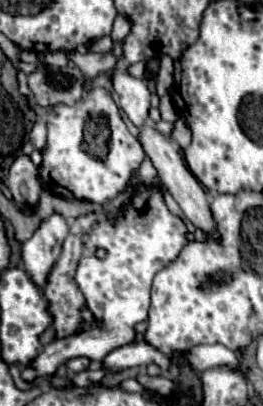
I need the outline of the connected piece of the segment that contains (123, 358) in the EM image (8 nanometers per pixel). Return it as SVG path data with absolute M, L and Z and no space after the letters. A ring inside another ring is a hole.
M141 341L141 343L131 343L125 347L117 347L117 351L111 351L105 359L103 359L103 367L107 371L123 371L127 367L135 367L135 365L149 365L149 363L157 363L161 369L169 371L171 361L167 355L159 353L155 347L151 347L149 343Z

